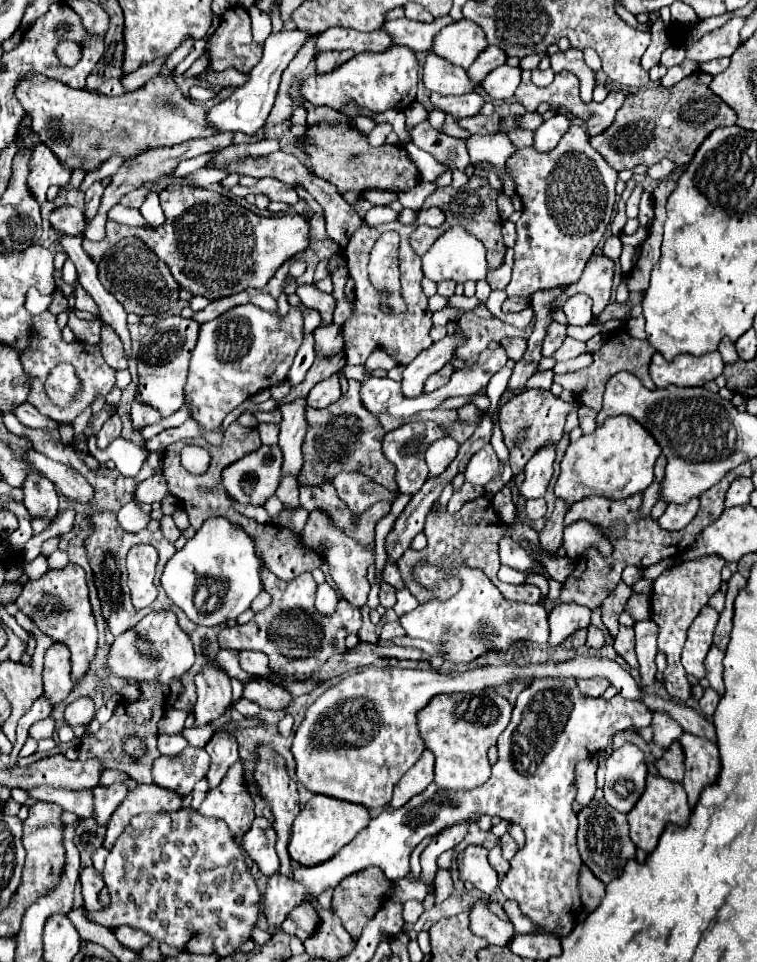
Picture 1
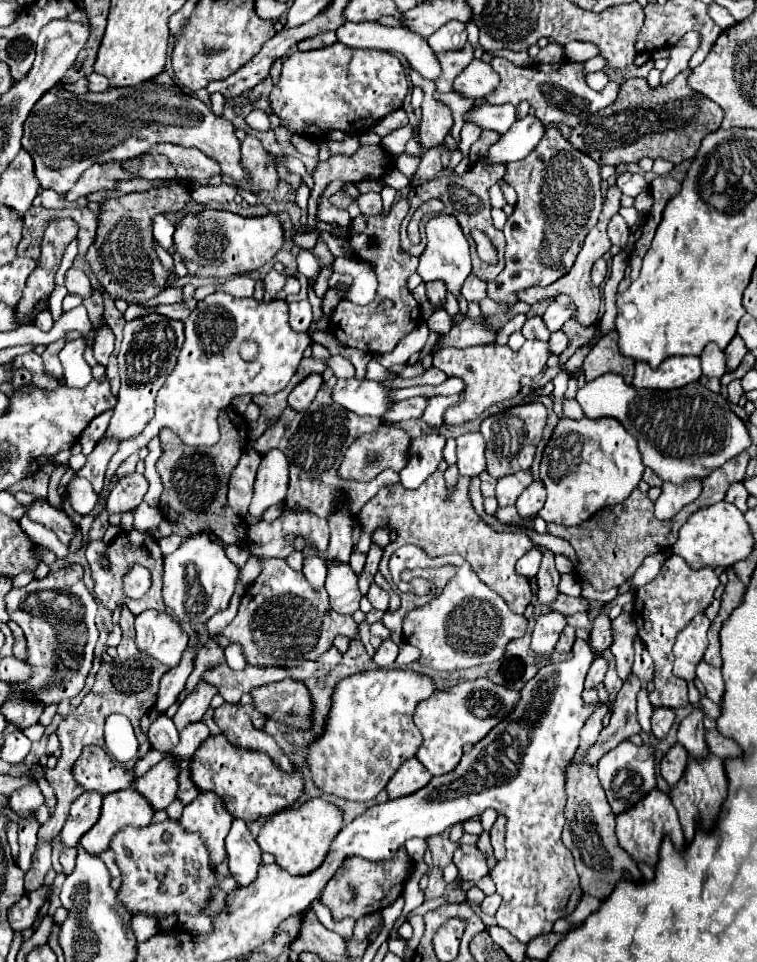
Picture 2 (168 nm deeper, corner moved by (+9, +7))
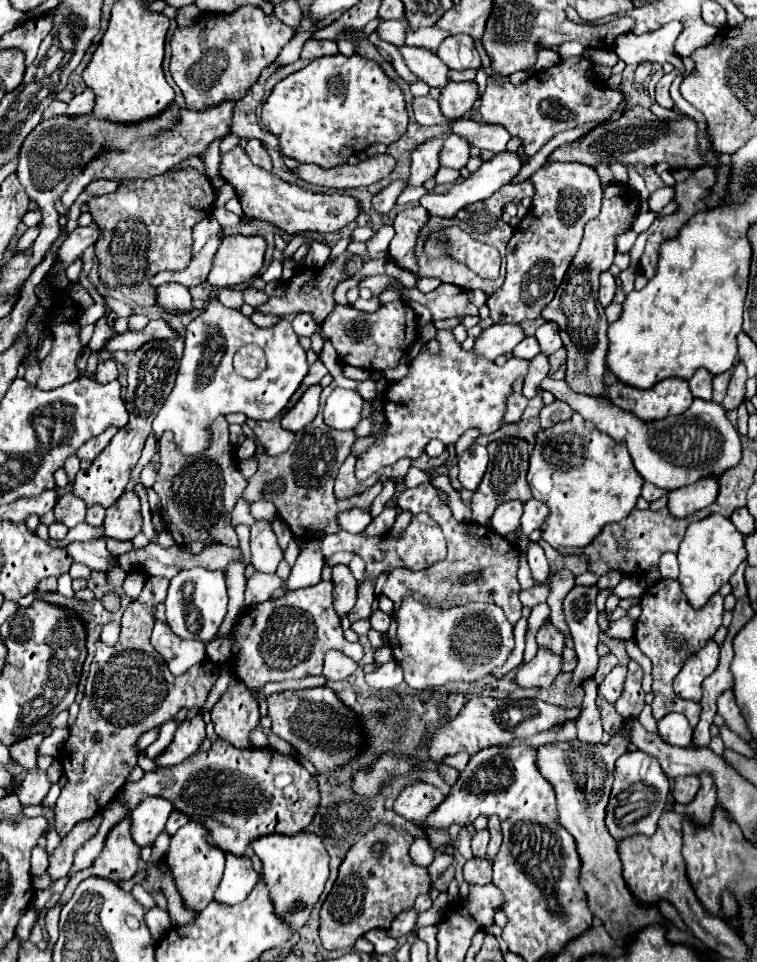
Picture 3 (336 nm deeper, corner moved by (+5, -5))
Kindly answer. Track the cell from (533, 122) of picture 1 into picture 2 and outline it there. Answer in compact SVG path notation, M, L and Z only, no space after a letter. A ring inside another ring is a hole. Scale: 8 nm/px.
M482 104L482 106L474 106L464 118L466 118L466 122L472 122L480 128L504 134L516 122L516 106L512 106L512 104L502 104L502 106Z

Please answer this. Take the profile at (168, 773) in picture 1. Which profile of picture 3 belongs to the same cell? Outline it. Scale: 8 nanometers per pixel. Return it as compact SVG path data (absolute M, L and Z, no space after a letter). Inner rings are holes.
M148 798L140 802L130 816L130 832L136 846L152 846L158 834L164 830L164 820L168 820L172 804L160 798Z

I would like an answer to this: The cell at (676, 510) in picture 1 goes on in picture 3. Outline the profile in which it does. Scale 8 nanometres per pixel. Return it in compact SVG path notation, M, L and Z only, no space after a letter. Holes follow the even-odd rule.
M704 476L690 486L682 486L668 494L668 510L676 518L686 518L710 506L718 496L718 476Z

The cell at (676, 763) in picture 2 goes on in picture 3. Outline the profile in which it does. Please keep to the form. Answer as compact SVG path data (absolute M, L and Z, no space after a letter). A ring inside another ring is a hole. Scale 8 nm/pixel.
M680 776L680 778L676 778L674 800L678 804L688 804L696 796L698 790L700 790L700 778L698 776Z

